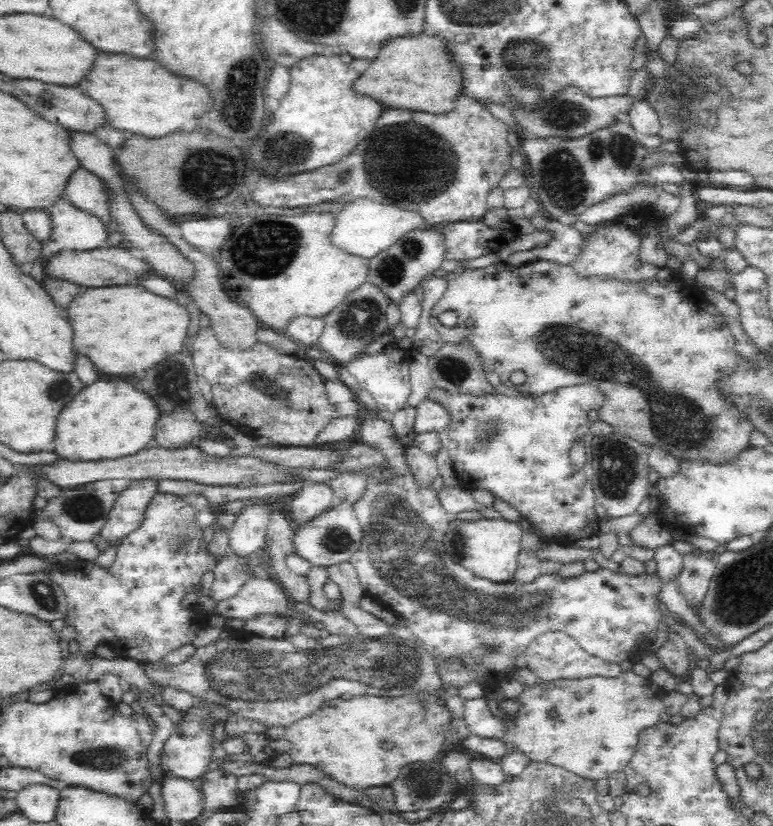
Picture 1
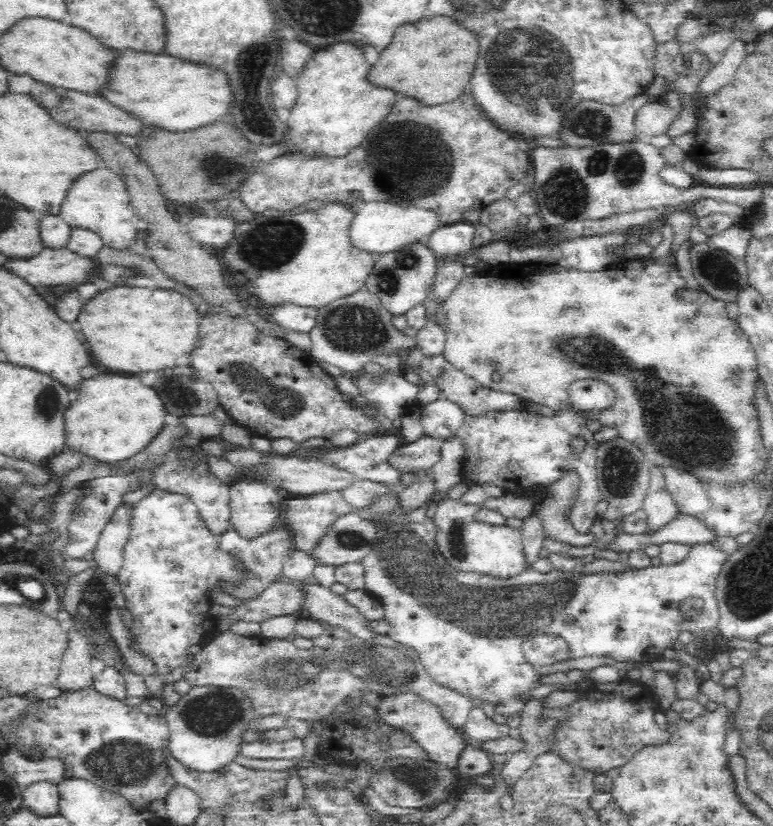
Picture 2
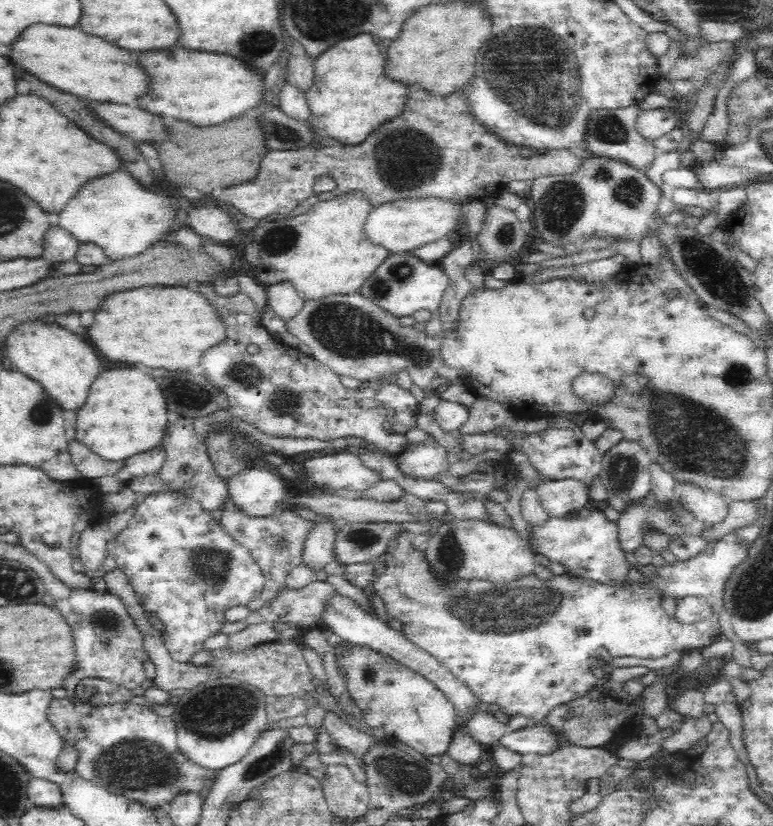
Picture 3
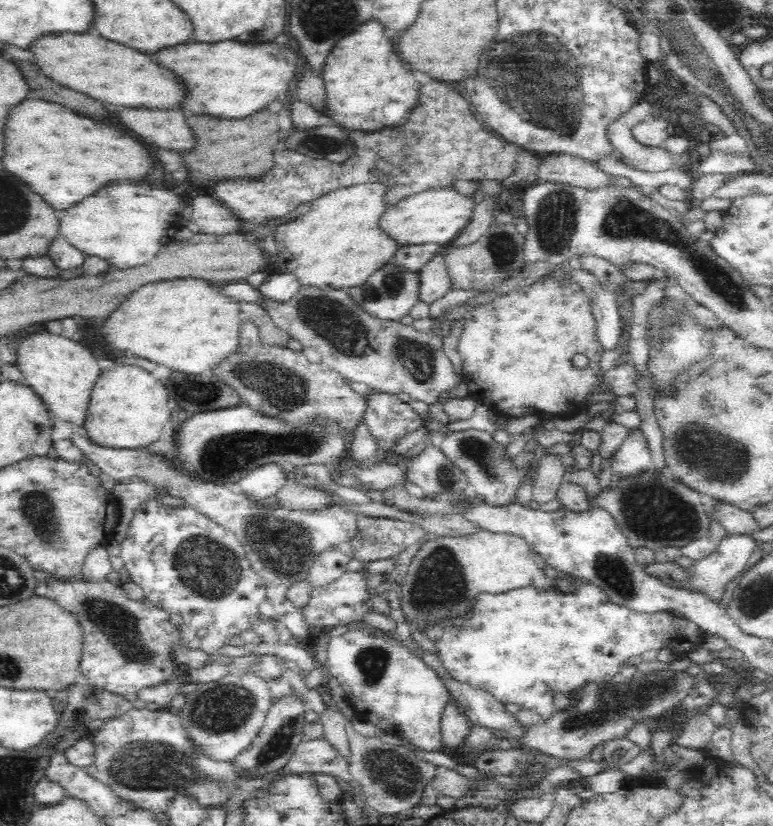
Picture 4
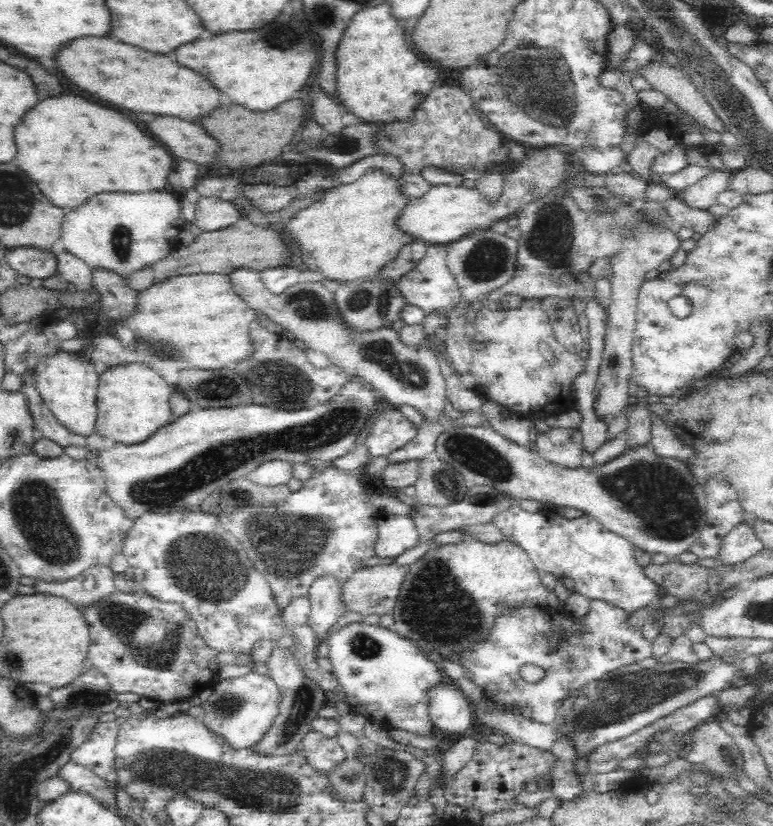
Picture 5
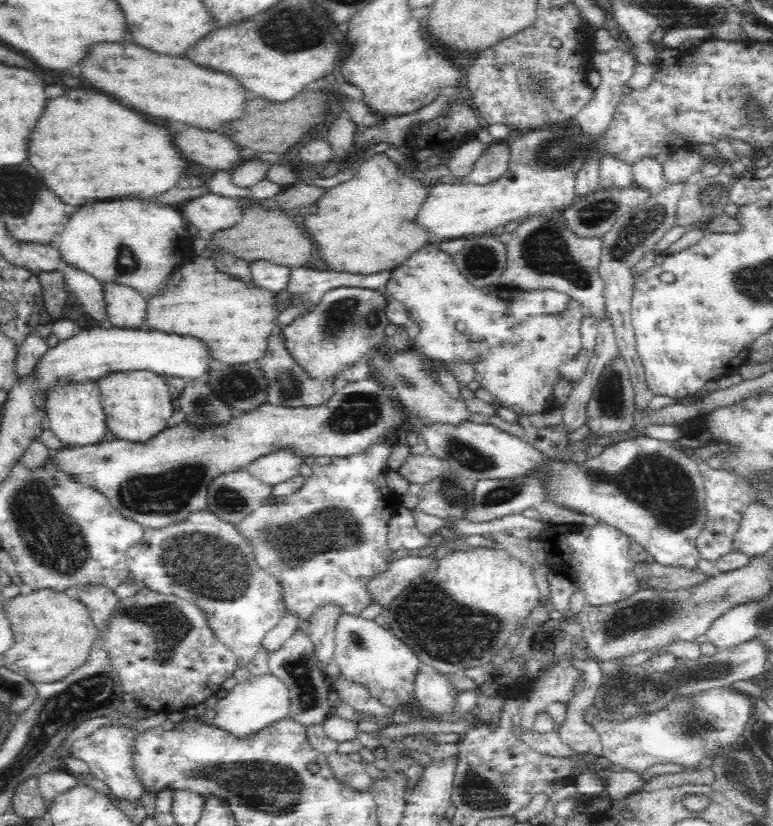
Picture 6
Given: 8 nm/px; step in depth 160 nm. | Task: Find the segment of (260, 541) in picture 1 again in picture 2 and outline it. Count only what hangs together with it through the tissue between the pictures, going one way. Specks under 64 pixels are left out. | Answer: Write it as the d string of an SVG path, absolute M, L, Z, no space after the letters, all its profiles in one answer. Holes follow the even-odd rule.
M240 480L229 487L231 523L244 540L256 540L273 530L280 516L282 495L261 482Z

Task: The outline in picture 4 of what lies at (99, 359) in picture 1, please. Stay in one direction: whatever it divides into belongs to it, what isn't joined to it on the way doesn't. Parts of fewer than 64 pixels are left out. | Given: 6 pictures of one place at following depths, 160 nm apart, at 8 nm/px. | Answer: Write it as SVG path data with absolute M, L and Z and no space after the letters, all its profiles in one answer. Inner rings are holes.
M199 278L143 284L129 292L105 318L98 334L110 348L164 364L172 373L201 374L222 362L237 345L242 312L218 290Z

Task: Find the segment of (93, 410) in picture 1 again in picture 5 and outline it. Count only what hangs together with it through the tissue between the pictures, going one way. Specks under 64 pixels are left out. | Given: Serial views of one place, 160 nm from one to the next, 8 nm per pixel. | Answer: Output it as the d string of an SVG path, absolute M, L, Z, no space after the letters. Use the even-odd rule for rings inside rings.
M132 362L130 364L112 365L99 376L96 392L96 434L110 442L133 446L144 443L160 428L172 422L170 398L174 395L175 386L167 384L156 372L148 369L144 364Z

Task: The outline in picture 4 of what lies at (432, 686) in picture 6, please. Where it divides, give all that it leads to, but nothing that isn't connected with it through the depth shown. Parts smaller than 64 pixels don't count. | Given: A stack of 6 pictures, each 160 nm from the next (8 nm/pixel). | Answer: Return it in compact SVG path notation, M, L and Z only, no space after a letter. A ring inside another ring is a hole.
M448 702L442 712L442 720L440 720L445 750L460 750L464 746L471 727L469 720L458 710L455 703Z

